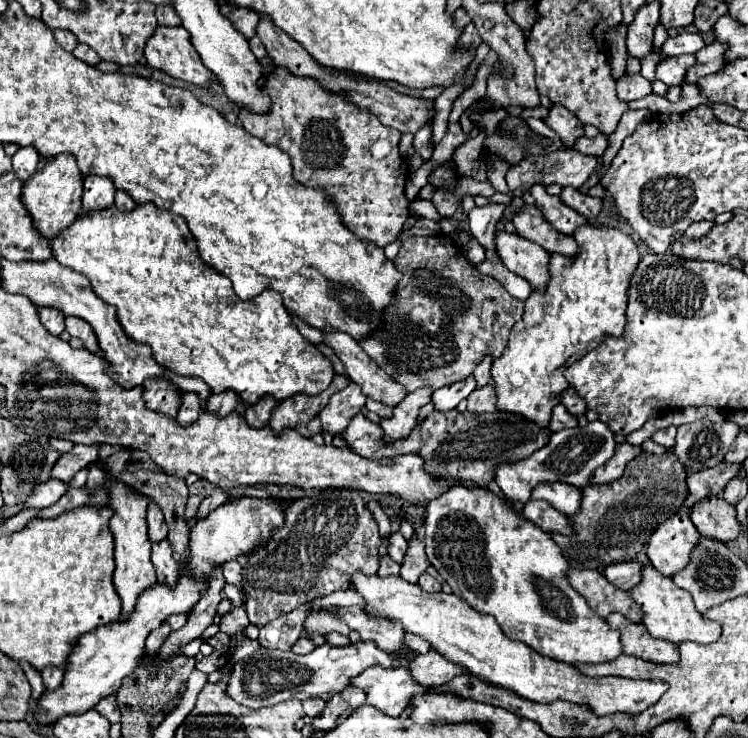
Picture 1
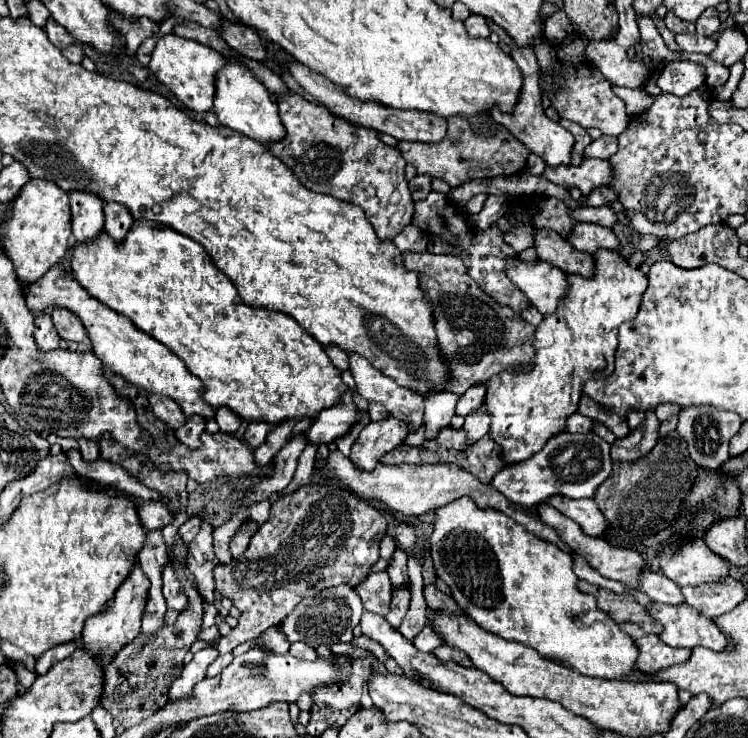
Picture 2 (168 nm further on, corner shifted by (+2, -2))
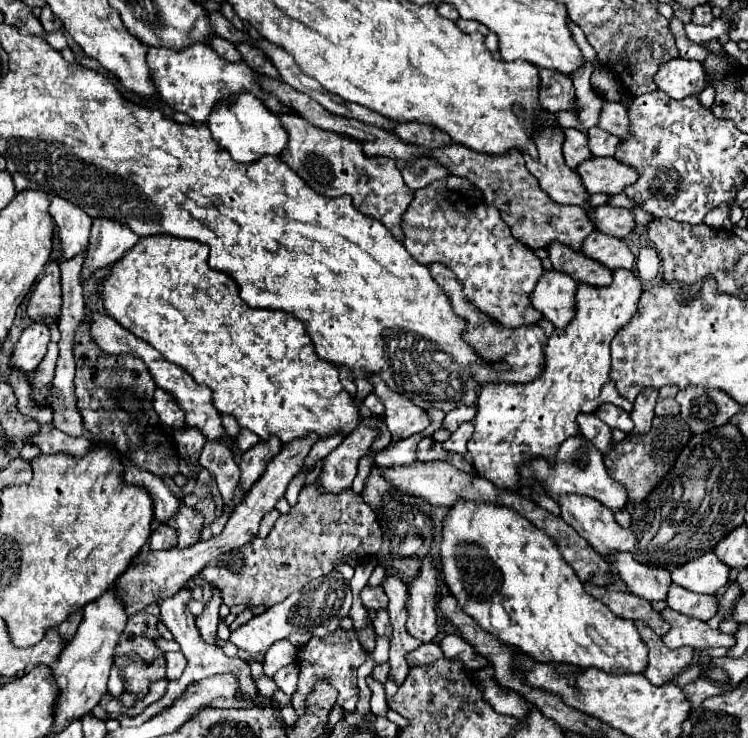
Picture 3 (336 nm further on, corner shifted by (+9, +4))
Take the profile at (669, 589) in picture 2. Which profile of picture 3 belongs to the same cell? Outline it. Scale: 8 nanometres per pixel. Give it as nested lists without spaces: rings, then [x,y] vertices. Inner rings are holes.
[[[676,584],[670,586],[668,590],[668,606],[680,614],[694,616],[700,620],[708,620],[718,612],[718,600],[716,596],[704,596],[704,594],[694,594],[690,590],[684,590]]]

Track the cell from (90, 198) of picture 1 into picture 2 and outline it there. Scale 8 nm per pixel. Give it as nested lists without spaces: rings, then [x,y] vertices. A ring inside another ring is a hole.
[[[71,192],[71,224],[73,236],[83,242],[95,238],[103,230],[103,198],[93,192]]]

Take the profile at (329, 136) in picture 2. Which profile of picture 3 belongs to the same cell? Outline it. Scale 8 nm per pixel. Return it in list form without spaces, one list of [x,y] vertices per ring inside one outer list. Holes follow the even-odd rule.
[[[280,114],[280,120],[288,132],[288,146],[280,158],[318,194],[322,196],[352,196],[354,206],[376,220],[380,220],[396,240],[402,240],[400,234],[400,218],[410,206],[414,192],[404,186],[402,174],[396,168],[392,158],[370,158],[360,150],[360,142],[352,142],[352,138],[344,138],[342,134],[326,132],[310,122],[306,122],[298,114]]]

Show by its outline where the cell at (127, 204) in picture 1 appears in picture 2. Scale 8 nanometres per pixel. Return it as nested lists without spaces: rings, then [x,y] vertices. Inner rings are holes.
[[[109,202],[105,206],[104,230],[107,230],[115,240],[123,240],[123,234],[127,234],[127,228],[131,228],[133,223],[133,216],[125,206],[117,202]]]

